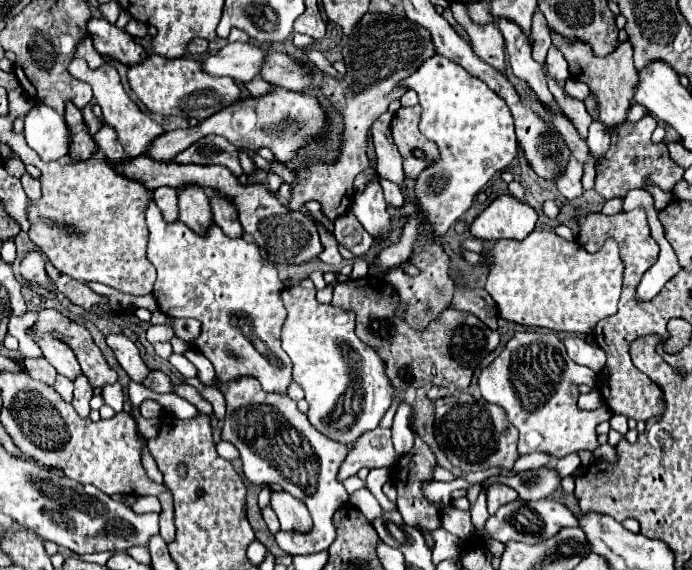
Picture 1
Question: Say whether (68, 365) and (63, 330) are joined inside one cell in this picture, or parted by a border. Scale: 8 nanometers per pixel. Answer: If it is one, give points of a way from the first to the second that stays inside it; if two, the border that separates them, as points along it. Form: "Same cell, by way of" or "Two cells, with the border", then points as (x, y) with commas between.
Two cells, with the border (35, 339), (45, 335), (52, 335), (56, 340), (64, 342), (65, 345), (68, 345), (74, 351), (83, 374)

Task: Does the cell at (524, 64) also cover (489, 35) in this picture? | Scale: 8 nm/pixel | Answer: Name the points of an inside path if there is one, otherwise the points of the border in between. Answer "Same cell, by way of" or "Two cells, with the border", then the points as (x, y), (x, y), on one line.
Two cells, with the border (495, 23), (495, 25), (500, 29), (501, 35), (504, 37), (505, 53), (507, 57), (508, 68)

